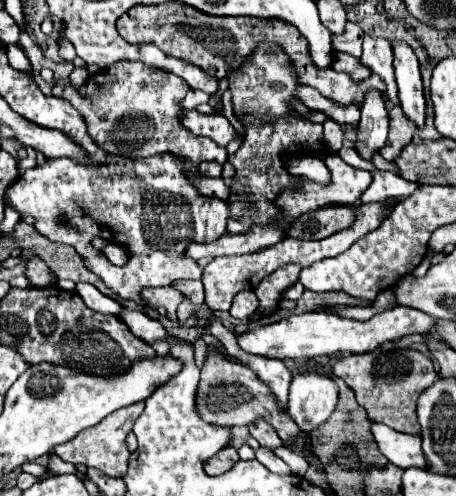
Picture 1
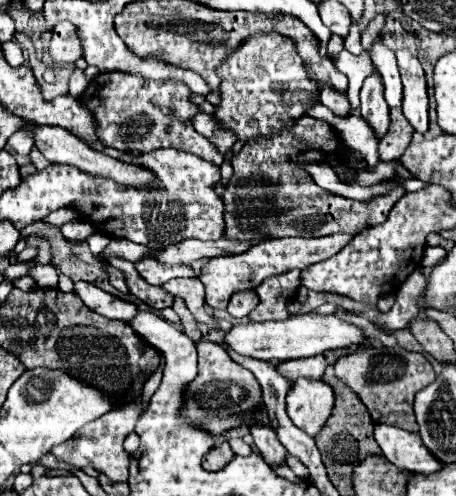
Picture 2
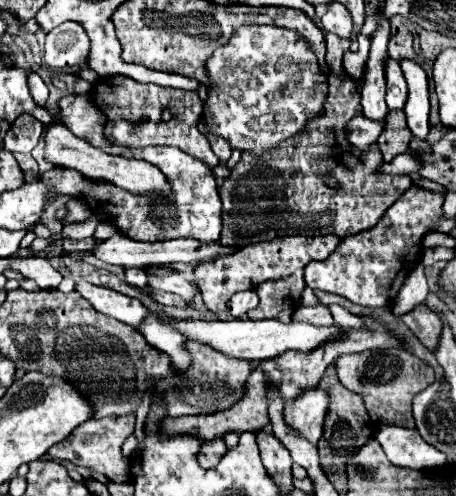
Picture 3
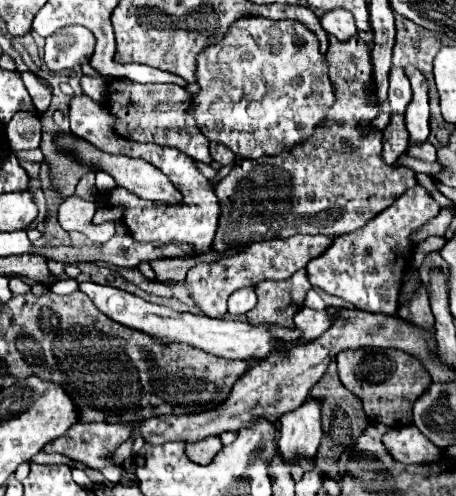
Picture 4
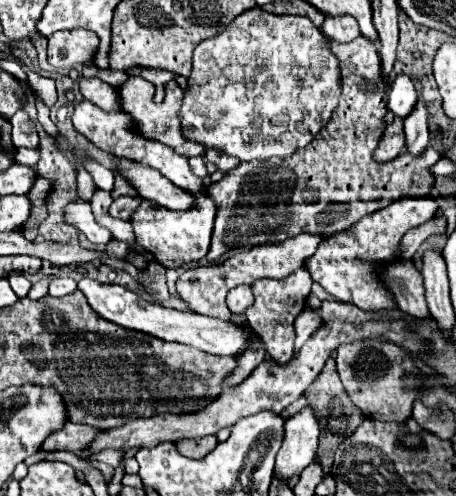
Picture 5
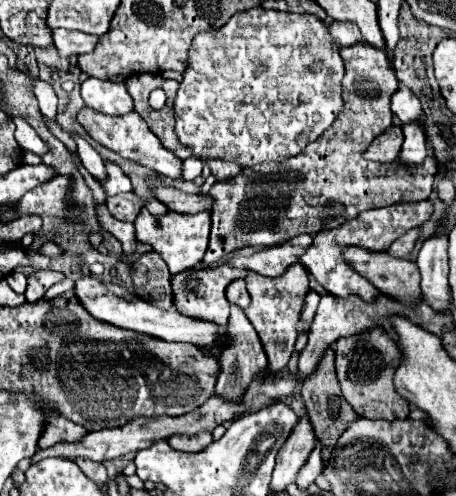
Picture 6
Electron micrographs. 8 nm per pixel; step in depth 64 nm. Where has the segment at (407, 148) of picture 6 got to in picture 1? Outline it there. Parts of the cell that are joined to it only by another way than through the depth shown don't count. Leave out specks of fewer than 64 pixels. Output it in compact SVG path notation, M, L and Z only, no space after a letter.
M394 42L394 68L396 68L396 82L400 90L400 106L404 114L422 128L426 122L426 100L424 100L424 86L422 74L416 54L408 44Z

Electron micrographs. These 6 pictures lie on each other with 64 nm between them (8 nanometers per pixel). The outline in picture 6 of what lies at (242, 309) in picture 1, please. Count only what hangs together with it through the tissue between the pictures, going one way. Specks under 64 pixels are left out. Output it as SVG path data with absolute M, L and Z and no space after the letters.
M232 280L226 288L226 296L228 296L230 302L238 304L240 308L246 308L250 304L250 296L248 296L244 280Z

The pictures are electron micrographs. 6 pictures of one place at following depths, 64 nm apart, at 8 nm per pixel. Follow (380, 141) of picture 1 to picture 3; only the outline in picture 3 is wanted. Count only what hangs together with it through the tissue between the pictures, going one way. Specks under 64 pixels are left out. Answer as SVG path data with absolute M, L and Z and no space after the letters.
M384 18L378 22L376 32L372 34L372 46L370 46L370 56L368 56L368 64L366 64L364 84L362 84L362 112L366 118L372 118L372 120L386 118L386 112L388 112L388 106L384 102L384 96L386 96L384 68L386 68L386 60L388 60L388 40L390 40L390 20Z

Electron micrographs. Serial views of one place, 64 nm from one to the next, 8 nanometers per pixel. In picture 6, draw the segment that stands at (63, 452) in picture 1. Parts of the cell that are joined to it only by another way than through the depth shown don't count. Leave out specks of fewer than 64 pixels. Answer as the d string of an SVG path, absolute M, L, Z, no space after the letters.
M50 412L50 416L46 416L44 430L38 440L38 448L48 448L62 440L68 440L68 442L80 440L80 436L84 436L84 432L86 432L84 426L76 426L70 420L66 420L64 416Z

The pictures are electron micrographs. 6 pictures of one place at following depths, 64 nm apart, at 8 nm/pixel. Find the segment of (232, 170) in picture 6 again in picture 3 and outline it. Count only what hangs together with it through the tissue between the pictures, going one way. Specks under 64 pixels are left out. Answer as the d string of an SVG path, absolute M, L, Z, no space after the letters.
M208 136L208 140L210 140L210 146L212 146L212 152L220 158L222 164L226 164L228 158L232 156L232 148L228 148L228 144L224 144L224 140L220 140L216 136Z

